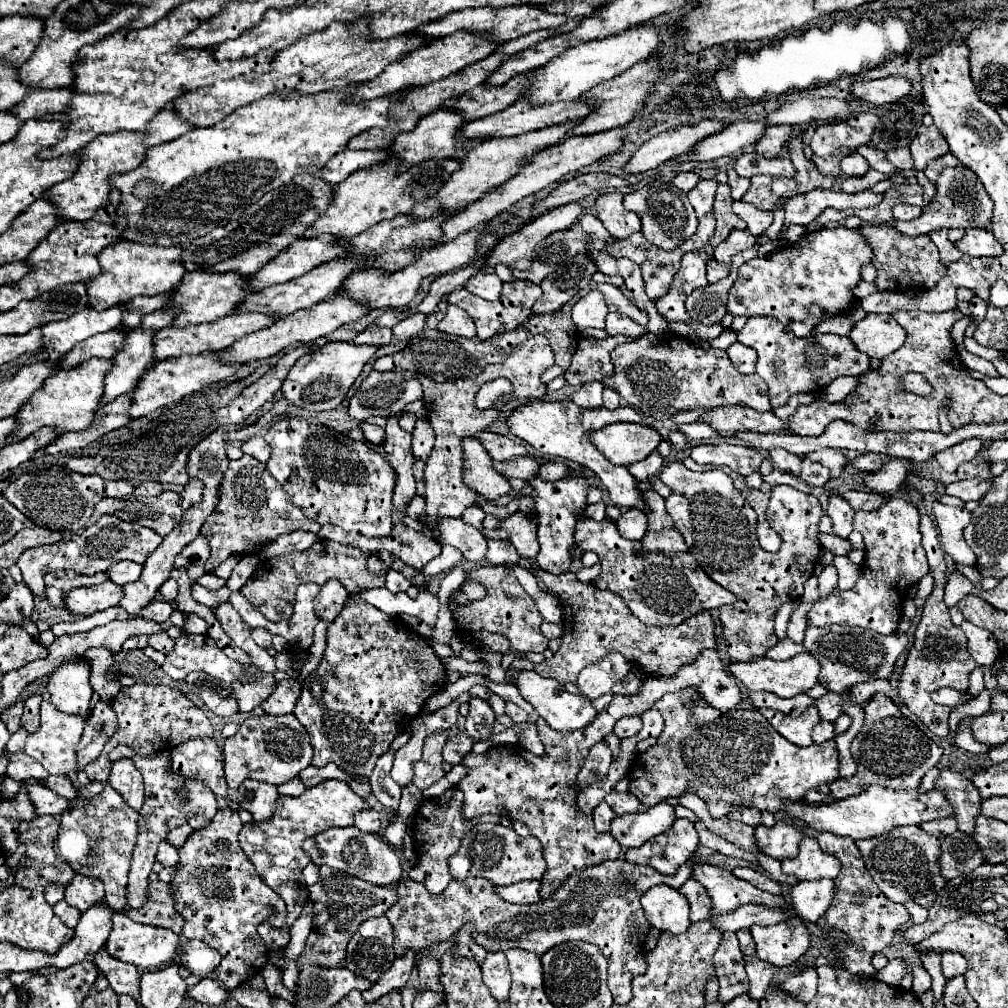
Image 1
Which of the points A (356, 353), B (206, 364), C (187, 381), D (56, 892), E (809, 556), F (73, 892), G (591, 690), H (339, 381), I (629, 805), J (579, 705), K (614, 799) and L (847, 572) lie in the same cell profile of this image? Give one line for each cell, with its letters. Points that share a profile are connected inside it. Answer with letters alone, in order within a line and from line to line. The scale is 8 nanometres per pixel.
A H
B C
D
E
F
G
I K
J
L

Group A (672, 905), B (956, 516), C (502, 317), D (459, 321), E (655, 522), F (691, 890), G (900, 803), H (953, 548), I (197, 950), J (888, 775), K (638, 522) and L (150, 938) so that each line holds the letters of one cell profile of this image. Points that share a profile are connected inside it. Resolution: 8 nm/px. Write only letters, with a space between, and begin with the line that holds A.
A
B H
C
D
E
F
G
I
J
K
L

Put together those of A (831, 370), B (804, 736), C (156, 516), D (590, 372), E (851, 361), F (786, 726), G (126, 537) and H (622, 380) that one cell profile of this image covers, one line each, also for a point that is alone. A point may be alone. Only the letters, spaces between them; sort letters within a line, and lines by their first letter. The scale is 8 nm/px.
A E
B F
C
D
G
H

